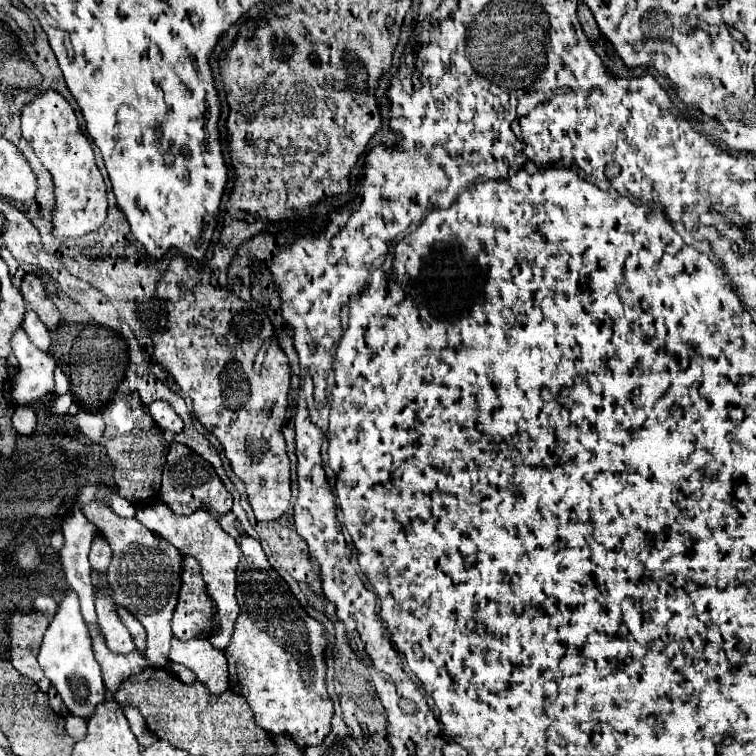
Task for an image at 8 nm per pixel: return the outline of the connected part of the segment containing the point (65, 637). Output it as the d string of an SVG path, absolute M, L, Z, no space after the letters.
M73 590L65 592L65 602L61 602L55 618L51 620L43 636L43 644L39 648L39 666L45 672L45 676L51 680L51 684L57 688L57 692L61 694L65 706L69 708L73 716L87 720L95 712L95 706L105 700L105 686L103 686L101 670L91 652L91 642L85 630L85 620L81 616L79 602Z

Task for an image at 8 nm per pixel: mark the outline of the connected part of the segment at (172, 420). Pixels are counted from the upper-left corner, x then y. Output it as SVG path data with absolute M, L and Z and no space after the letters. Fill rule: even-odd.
M161 400L153 402L149 406L149 414L161 430L171 430L175 434L183 430L183 420L175 414L175 410L167 402L161 402Z

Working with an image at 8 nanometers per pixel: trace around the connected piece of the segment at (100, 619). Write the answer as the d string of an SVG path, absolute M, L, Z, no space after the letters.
M109 588L99 590L95 596L97 606L97 626L105 638L105 644L115 654L127 654L129 650L135 650L133 638L129 638L129 630L121 624L121 618L117 618L113 596L109 594Z

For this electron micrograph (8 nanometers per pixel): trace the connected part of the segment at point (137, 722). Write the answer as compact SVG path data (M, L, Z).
M121 704L121 708L123 708L123 712L125 712L125 716L127 716L129 724L131 724L131 732L133 732L137 738L141 738L141 736L147 732L143 716L141 716L133 706L123 706L123 704Z

